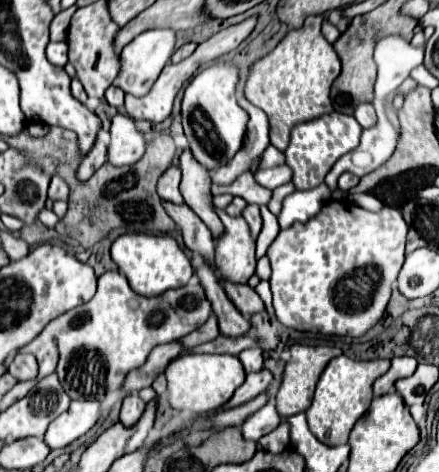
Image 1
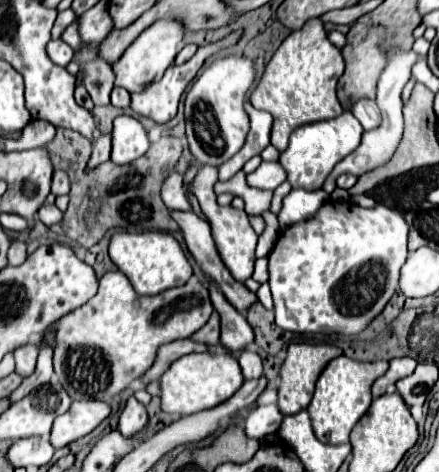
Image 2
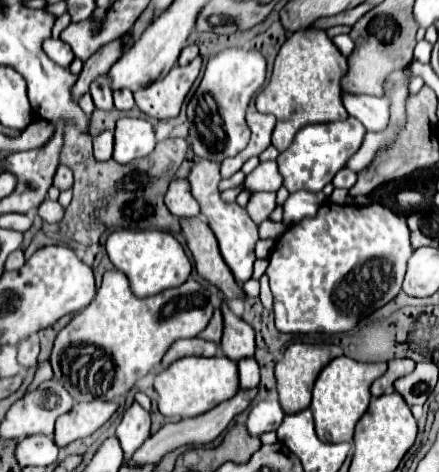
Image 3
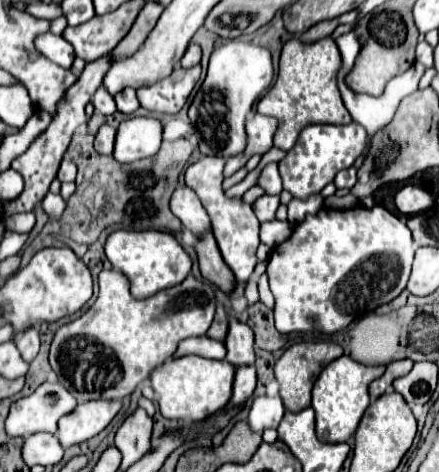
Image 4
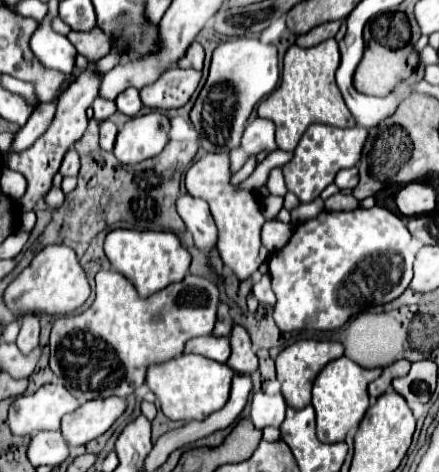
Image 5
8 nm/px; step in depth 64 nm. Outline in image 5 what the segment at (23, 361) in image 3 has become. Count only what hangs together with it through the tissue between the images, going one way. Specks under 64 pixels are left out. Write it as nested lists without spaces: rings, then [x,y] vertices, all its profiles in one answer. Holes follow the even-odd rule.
[[[24,316],[22,320],[22,328],[20,328],[20,334],[18,334],[18,348],[24,352],[24,354],[30,354],[32,350],[38,348],[38,332],[40,332],[40,324],[38,324],[38,318],[36,316]]]

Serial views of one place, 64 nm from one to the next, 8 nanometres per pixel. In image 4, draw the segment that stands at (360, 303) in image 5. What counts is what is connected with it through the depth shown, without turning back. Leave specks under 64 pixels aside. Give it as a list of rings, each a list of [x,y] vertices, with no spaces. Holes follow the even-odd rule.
[[[354,206],[348,210],[322,208],[318,214],[306,216],[306,220],[292,230],[290,238],[272,250],[268,260],[266,274],[270,276],[270,290],[276,300],[276,330],[282,334],[314,330],[334,334],[350,326],[354,320],[358,320],[358,316],[392,302],[406,288],[414,252],[416,246],[406,222],[400,216],[390,214],[384,206]]]

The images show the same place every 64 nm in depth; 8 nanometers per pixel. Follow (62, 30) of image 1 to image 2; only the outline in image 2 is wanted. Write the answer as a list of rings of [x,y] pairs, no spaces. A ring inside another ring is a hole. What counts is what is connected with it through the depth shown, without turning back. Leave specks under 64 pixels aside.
[[[68,8],[68,10],[64,10],[64,12],[58,12],[58,18],[56,18],[54,28],[52,28],[52,40],[60,38],[62,32],[64,32],[74,20],[76,20],[76,14],[74,14],[72,8]]]

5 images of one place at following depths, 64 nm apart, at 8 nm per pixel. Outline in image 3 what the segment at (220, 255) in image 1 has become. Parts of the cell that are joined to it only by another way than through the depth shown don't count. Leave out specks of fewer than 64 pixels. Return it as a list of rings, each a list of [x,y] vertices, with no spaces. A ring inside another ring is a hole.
[[[200,160],[190,176],[188,176],[188,182],[190,182],[190,190],[192,190],[192,196],[198,200],[200,204],[200,214],[206,218],[208,226],[212,228],[216,240],[218,240],[218,246],[220,246],[220,252],[222,252],[222,258],[224,262],[228,264],[228,268],[232,270],[234,278],[238,284],[244,284],[246,280],[252,278],[252,266],[254,266],[254,244],[258,242],[258,230],[256,230],[256,224],[252,222],[252,218],[248,216],[248,212],[244,208],[240,208],[236,202],[234,204],[226,204],[220,200],[220,192],[218,192],[218,182],[220,182],[220,164],[218,162],[212,162],[212,160]]]

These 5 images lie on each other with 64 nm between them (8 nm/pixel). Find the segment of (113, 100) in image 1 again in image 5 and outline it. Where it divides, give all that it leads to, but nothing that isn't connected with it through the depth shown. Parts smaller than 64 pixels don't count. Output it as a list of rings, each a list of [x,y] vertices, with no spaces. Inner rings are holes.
[[[126,88],[124,92],[120,92],[120,96],[116,98],[116,106],[122,114],[136,116],[138,110],[142,108],[142,100],[138,96],[138,90],[136,88]]]

